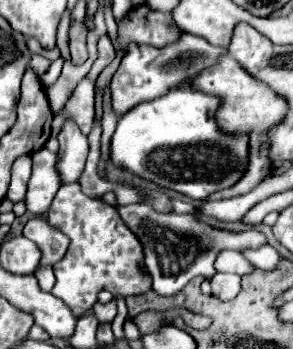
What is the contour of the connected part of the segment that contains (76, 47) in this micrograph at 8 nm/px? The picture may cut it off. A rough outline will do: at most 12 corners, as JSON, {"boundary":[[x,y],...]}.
{"boundary":[[82,23],[70,27],[72,65],[82,65],[88,59],[86,31]]}

